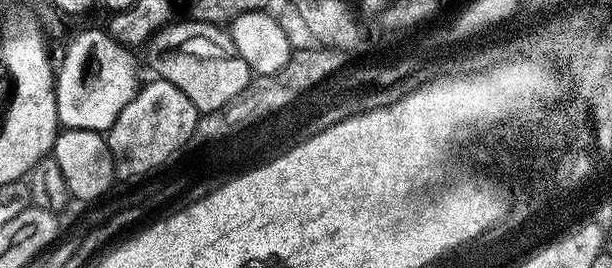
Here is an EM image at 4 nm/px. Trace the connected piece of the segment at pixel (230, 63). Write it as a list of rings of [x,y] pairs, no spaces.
[[[184,18],[184,21],[167,24],[152,35],[146,45],[148,64],[161,80],[178,86],[194,102],[197,113],[205,114],[225,109],[232,100],[238,98],[249,83],[254,73],[249,68],[246,58],[238,54],[231,35],[219,24],[209,24]]]

